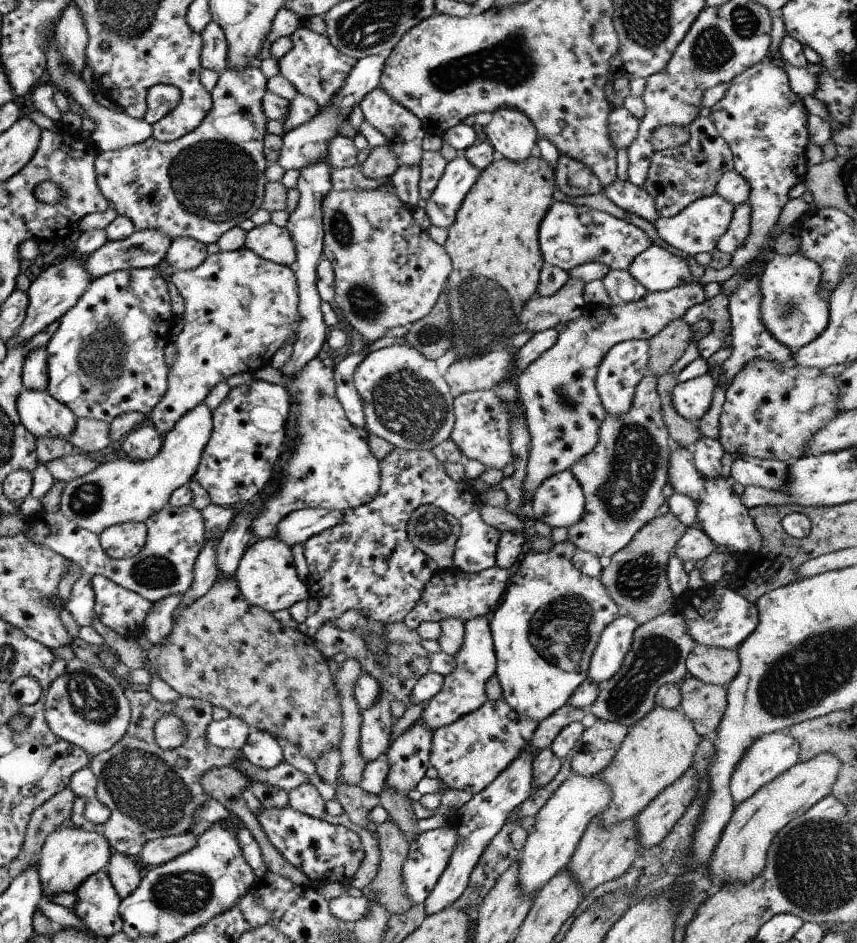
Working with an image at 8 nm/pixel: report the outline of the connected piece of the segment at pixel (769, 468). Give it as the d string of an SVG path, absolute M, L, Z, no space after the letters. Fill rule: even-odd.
M738 457L730 468L730 478L745 487L756 485L777 491L785 481L788 466L776 459Z

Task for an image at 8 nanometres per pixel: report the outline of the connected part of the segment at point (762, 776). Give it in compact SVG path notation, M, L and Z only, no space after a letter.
M782 729L757 738L742 755L729 782L731 797L736 804L744 802L759 788L774 780L781 772L788 770L799 761L800 743L787 730Z

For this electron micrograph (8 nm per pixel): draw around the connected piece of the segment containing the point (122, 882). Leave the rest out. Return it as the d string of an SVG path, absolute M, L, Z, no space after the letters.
M115 852L111 854L106 873L121 900L130 896L140 886L143 875L130 857Z

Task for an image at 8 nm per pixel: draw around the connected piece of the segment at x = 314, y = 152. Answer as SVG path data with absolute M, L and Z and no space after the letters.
M372 55L356 61L344 84L337 95L334 95L334 98L327 104L327 107L316 113L308 122L292 127L283 135L283 145L277 163L286 170L300 170L322 161L329 164L329 142L340 135L339 127L349 118L354 106L359 105L369 92L377 88L384 63L385 58L382 55Z

